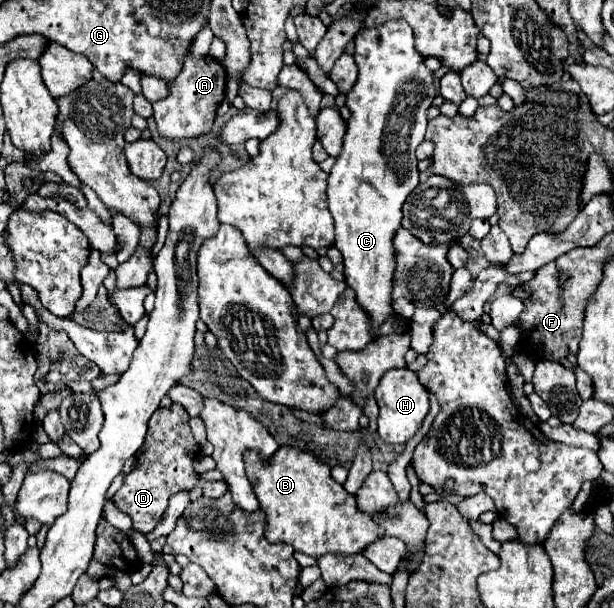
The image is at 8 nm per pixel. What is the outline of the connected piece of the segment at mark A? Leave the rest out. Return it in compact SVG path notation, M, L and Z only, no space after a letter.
M187 54L183 70L169 84L171 94L165 100L153 102L155 110L153 118L157 122L159 134L169 140L189 140L207 134L213 126L217 106L225 98L225 86L227 86L227 72L221 66L221 62L213 60L211 56L193 58L191 54Z

